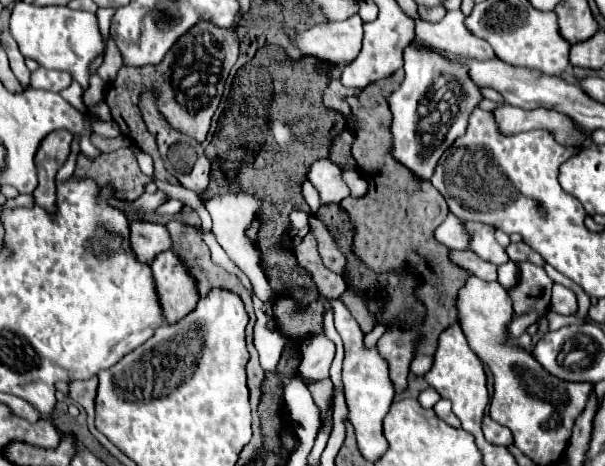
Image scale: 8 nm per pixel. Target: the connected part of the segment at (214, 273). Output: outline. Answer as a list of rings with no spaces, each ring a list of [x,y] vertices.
[[[169,221],[167,229],[169,229],[171,239],[173,239],[171,249],[185,261],[191,275],[195,275],[197,283],[203,285],[203,287],[199,287],[201,297],[215,285],[231,287],[233,291],[237,291],[241,295],[241,299],[243,299],[243,303],[251,315],[251,291],[243,285],[243,281],[237,275],[227,273],[223,267],[219,267],[211,261],[209,247],[201,239],[201,227],[185,225],[179,221]]]

